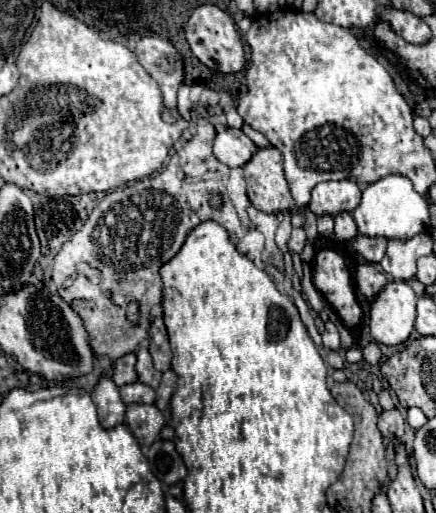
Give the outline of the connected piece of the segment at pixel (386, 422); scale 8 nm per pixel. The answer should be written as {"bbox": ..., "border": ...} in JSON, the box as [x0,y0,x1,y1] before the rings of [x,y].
{"bbox":[379,409,405,439],"border":[[[397,409],[393,411],[383,411],[379,417],[379,431],[383,437],[389,439],[401,439],[405,433],[405,419]]]}

